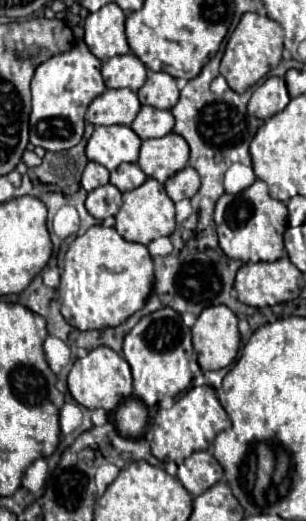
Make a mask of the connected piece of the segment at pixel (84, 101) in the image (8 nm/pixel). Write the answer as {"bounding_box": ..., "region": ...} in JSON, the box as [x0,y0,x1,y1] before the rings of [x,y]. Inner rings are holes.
{"bounding_box":[30,42,106,152],"region":[[[78,42],[72,50],[42,62],[31,80],[30,142],[50,152],[76,146],[84,134],[86,108],[104,90],[106,86],[100,76],[100,60],[90,54],[84,42]]]}

